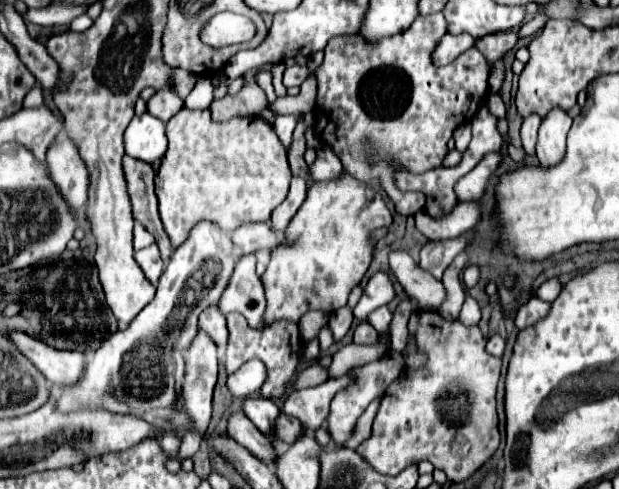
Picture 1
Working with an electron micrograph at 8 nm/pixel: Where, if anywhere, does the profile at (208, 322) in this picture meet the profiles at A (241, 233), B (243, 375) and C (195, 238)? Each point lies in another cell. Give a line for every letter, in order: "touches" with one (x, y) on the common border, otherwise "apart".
A: apart
B: apart
C: touches (202, 311)

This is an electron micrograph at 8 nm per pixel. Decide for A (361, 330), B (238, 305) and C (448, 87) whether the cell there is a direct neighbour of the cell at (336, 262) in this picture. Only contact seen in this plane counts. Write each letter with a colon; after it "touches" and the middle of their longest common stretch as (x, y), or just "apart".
A: apart
B: touches (264, 299)
C: touches (356, 178)

